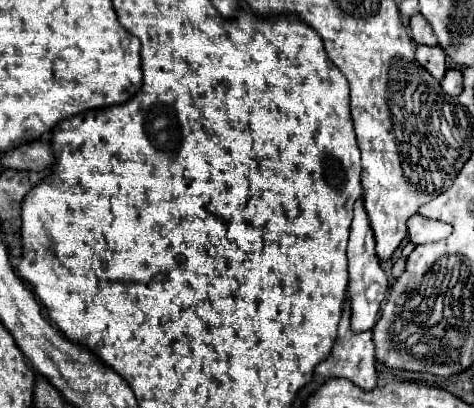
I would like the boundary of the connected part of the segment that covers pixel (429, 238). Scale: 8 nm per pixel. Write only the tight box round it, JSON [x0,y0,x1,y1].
[407,215,451,245]

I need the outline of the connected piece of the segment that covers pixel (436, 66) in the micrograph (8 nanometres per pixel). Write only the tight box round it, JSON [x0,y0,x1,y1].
[415,45,447,81]

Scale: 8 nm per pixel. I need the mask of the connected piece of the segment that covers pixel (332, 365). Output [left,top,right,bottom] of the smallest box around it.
[315,301,377,391]

